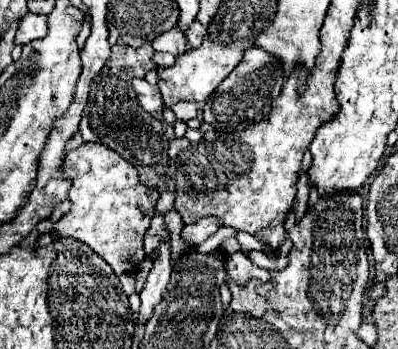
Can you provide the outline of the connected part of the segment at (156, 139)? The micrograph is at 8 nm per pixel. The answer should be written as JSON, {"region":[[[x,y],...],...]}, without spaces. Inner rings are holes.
{"region":[[[115,43],[111,47],[111,57],[103,65],[101,73],[93,79],[89,91],[89,105],[85,107],[79,131],[83,141],[103,143],[113,151],[117,151],[123,159],[133,163],[133,167],[139,171],[139,179],[143,185],[163,189],[169,169],[169,155],[167,155],[169,141],[163,135],[165,127],[153,115],[141,109],[139,99],[131,87],[131,81],[135,77],[145,77],[147,71],[157,69],[153,53],[155,49],[151,47],[151,43],[145,43],[141,47]]]}

